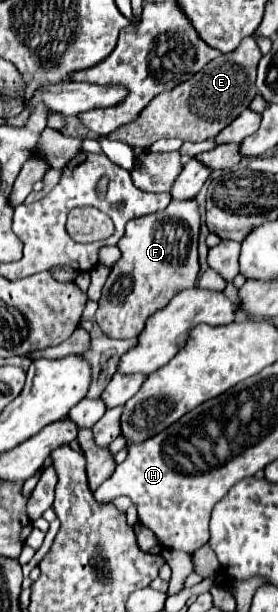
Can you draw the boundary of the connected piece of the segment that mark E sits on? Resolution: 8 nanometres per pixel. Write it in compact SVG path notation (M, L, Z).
M247 37L239 49L227 55L219 55L211 63L205 65L195 77L187 79L179 87L159 93L135 121L121 125L119 129L111 131L107 137L125 141L135 147L135 155L149 149L153 141L163 137L177 137L181 141L205 141L213 139L221 129L225 129L235 117L241 115L243 105L245 109L257 95L255 89L255 75L257 63L261 59L261 51L255 43L255 37Z

